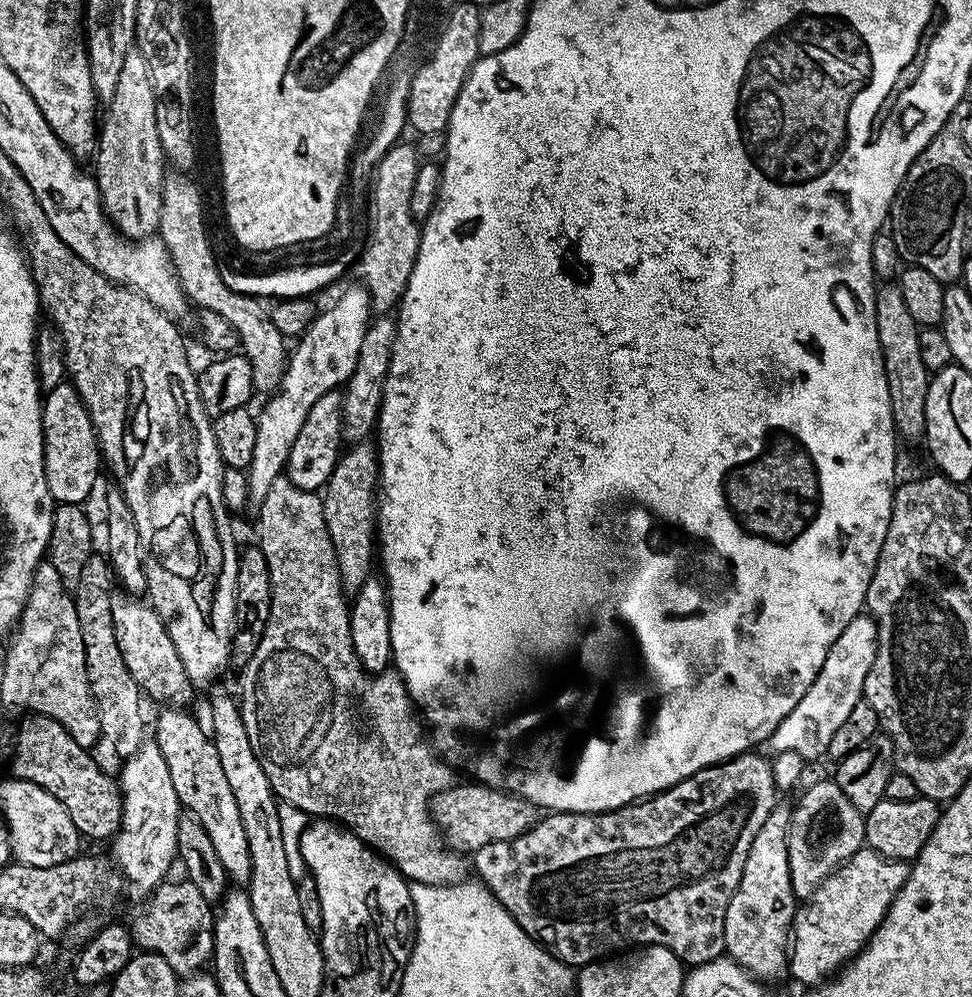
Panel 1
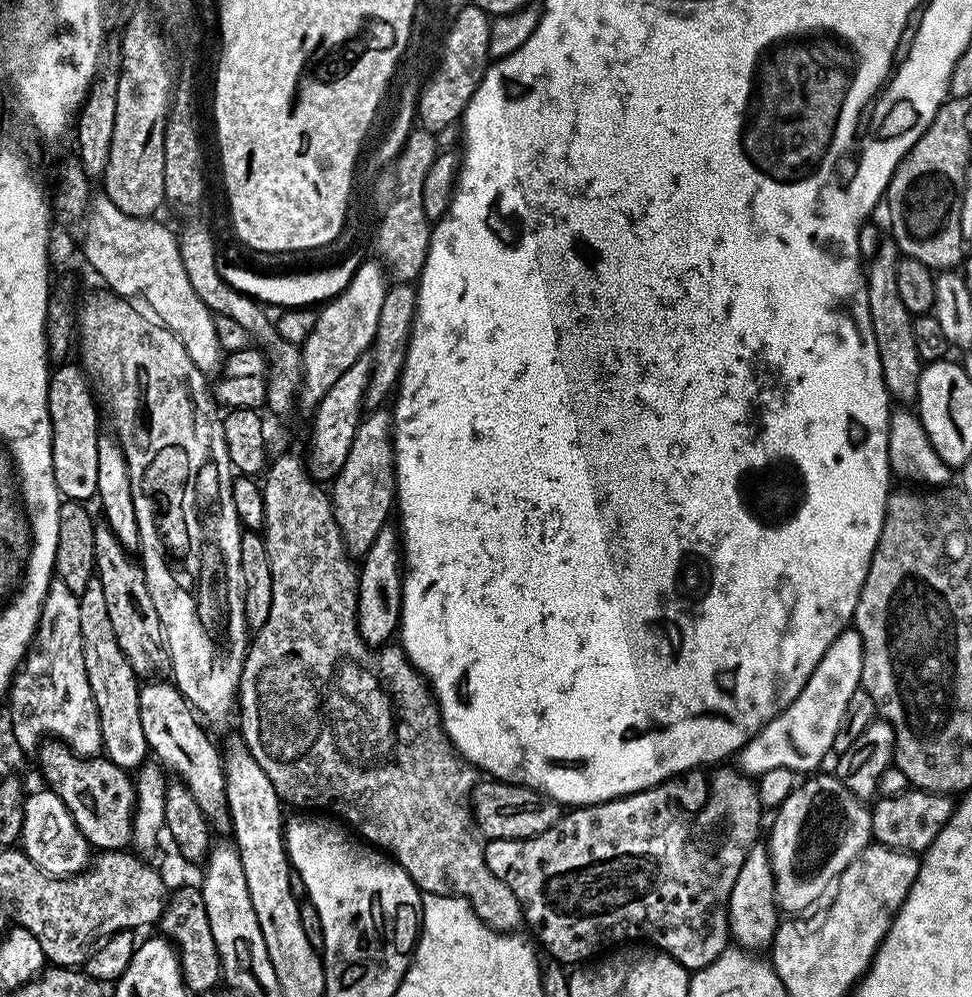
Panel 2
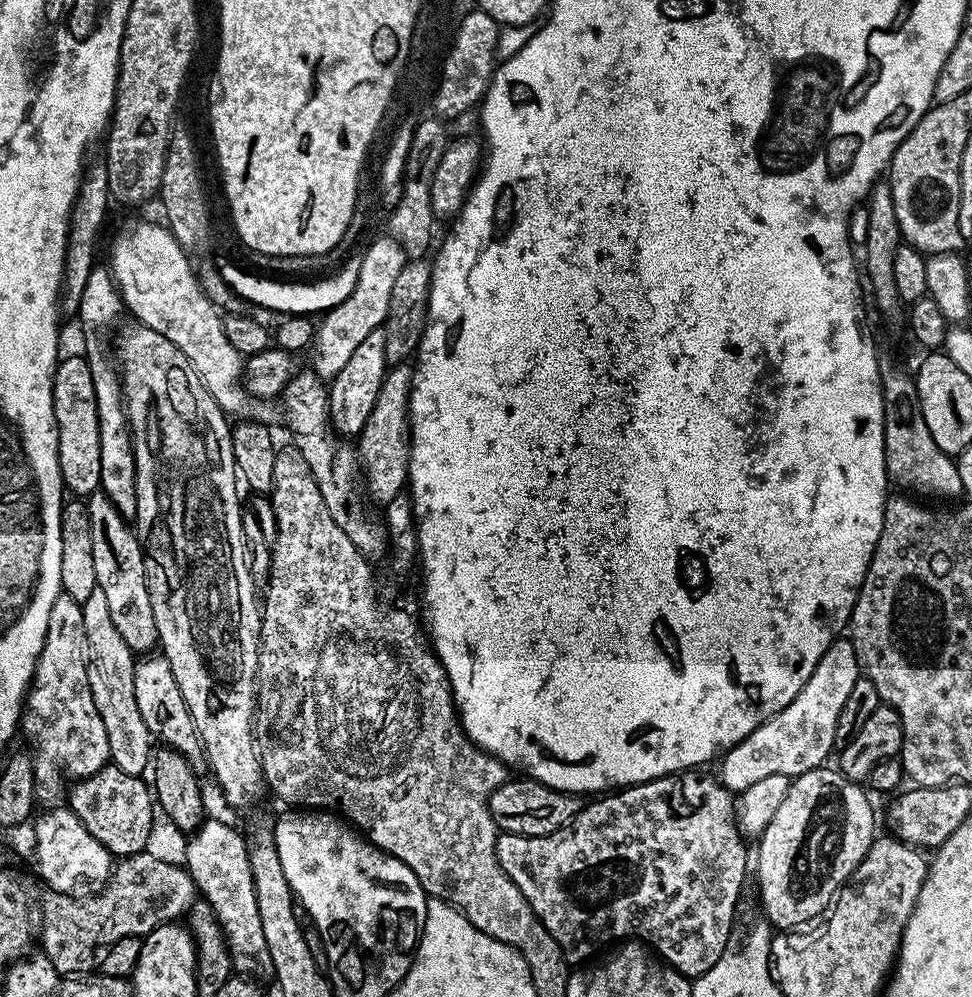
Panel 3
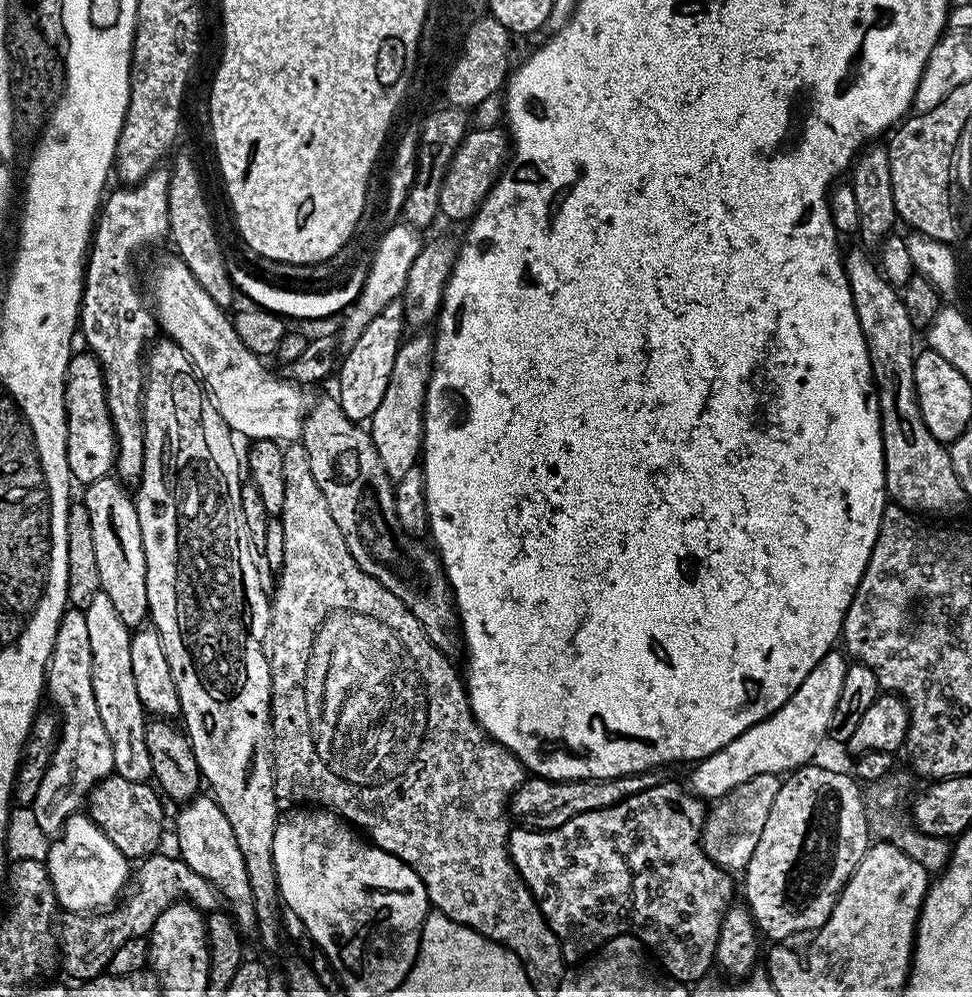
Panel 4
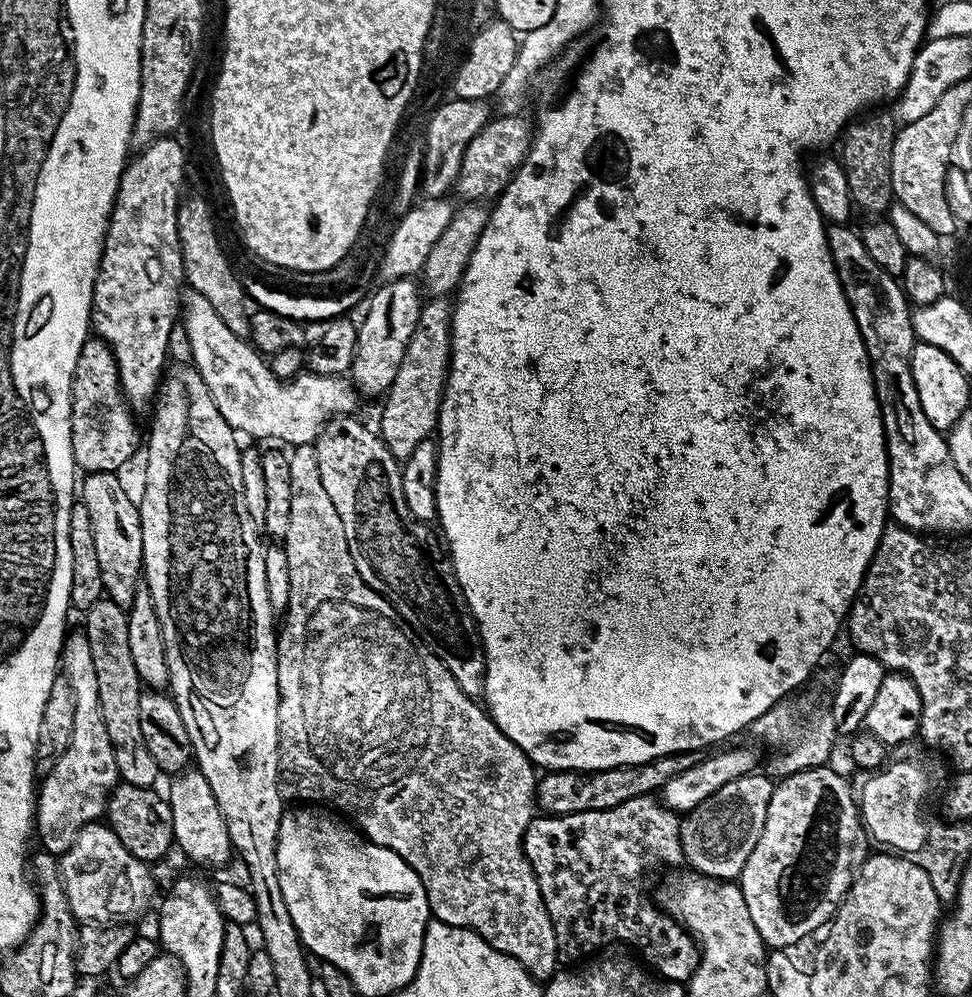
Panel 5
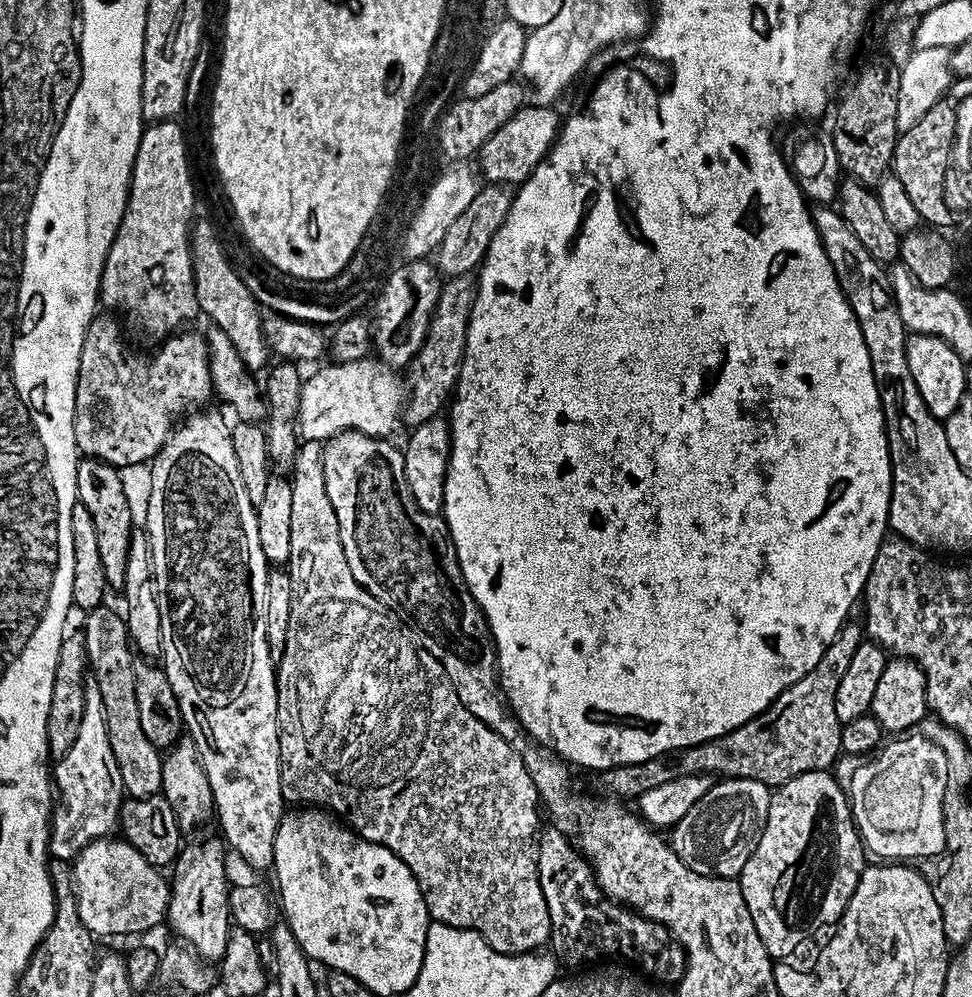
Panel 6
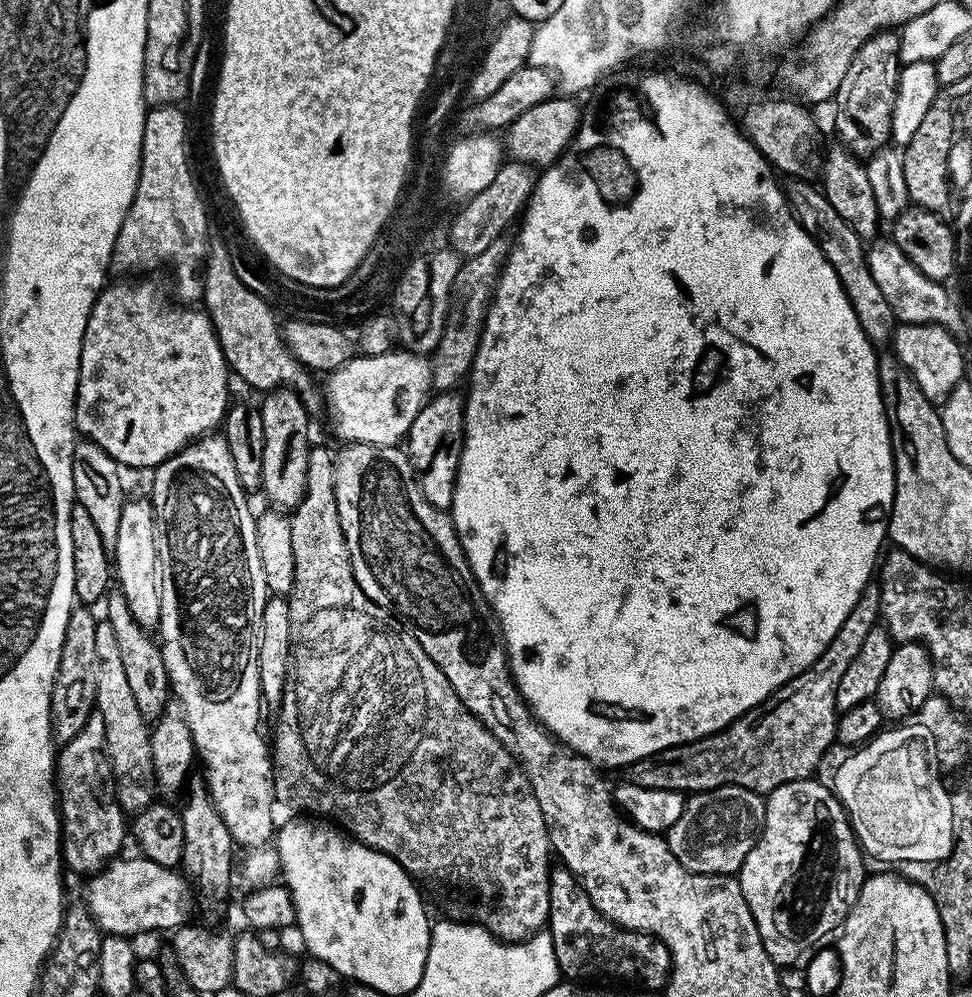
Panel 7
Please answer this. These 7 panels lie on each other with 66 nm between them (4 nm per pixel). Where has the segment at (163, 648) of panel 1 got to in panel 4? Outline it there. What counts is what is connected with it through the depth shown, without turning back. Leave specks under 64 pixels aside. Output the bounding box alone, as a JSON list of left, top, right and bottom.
[82,475,149,630]

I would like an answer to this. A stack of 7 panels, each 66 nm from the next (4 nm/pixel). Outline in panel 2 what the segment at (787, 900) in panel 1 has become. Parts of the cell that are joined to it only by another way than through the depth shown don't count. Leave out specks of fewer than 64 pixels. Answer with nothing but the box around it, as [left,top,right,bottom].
[728,842,780,952]

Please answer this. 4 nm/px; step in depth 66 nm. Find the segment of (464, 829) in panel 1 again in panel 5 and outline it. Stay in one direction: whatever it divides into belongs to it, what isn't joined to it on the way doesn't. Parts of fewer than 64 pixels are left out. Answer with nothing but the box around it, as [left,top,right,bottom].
[535,752,698,816]

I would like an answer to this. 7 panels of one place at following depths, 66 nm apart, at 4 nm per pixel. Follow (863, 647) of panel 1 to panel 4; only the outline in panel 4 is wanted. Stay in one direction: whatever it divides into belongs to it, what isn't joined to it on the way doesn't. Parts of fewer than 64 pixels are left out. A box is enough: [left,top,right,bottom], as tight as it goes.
[689,650,850,802]

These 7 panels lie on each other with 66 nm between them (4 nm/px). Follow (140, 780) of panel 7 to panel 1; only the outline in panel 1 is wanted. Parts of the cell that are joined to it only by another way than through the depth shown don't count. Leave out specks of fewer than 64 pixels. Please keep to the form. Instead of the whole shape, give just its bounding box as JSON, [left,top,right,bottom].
[74,554,145,758]

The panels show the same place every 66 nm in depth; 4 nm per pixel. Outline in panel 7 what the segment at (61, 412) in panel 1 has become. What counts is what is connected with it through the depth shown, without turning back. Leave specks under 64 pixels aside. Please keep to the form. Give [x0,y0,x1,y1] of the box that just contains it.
[74,278,230,469]

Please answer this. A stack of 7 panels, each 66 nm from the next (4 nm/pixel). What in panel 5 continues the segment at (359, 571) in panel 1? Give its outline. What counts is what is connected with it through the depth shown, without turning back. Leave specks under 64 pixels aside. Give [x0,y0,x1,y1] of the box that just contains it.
[378,296,453,462]

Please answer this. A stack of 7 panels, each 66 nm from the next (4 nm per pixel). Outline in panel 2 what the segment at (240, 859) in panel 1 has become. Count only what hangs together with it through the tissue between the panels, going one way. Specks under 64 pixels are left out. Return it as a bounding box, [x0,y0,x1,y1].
[140,678,228,821]

